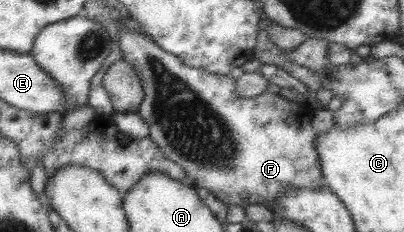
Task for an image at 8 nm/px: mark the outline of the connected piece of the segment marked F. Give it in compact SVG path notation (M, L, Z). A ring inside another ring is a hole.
M118 28L118 49L121 53L119 60L128 62L135 70L136 75L139 77L140 86L143 91L143 99L139 103L139 107L134 111L143 122L148 126L147 138L154 142L159 148L159 151L174 164L181 167L184 170L185 176L189 177L194 185L204 188L217 200L220 200L226 206L241 206L245 208L248 204L263 204L263 206L269 208L276 202L276 198L279 198L282 194L286 193L288 188L309 188L313 189L320 187L322 182L321 171L319 170L319 162L317 162L317 156L315 156L315 150L313 150L314 142L317 138L317 132L313 130L309 118L303 118L305 114L301 112L299 114L298 104L294 101L287 101L278 94L270 94L266 90L258 96L252 98L239 98L235 95L234 79L229 75L218 75L210 73L206 70L198 69L197 67L185 66L181 62L180 58L169 54L164 50L161 50L157 43L154 43L152 39L147 38L145 34L137 31Z

